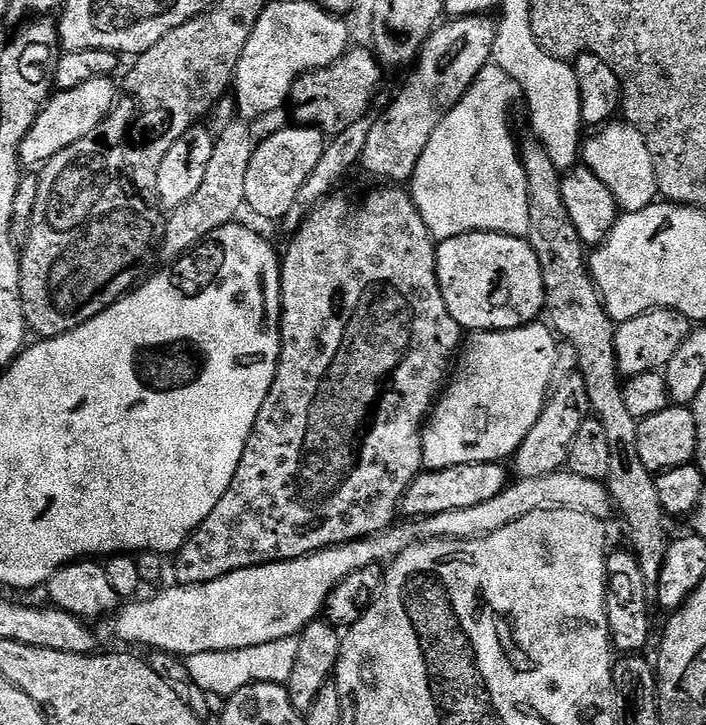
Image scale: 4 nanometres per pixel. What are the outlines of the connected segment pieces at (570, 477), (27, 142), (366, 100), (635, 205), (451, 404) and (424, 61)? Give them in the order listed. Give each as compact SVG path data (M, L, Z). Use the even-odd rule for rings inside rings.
M561 470L551 474L538 474L538 478L516 478L504 489L502 494L490 498L490 502L478 502L466 510L446 510L446 514L434 514L423 518L408 518L397 522L385 532L352 540L348 544L336 544L333 548L323 548L309 556L293 560L276 560L273 564L255 564L242 570L234 570L222 578L214 578L205 584L177 583L176 588L168 588L149 600L133 599L115 613L116 632L128 644L149 644L149 649L175 654L187 658L199 652L214 650L238 650L250 646L262 646L266 642L278 642L278 638L299 637L304 627L317 619L325 611L330 594L354 570L362 570L371 564L383 565L402 555L411 544L419 540L472 540L475 536L489 536L510 522L518 522L526 514L534 514L547 508L579 508L601 518L608 518L614 501L612 493L599 479L583 476L571 470Z
M95 76L93 80L83 83L82 86L57 91L41 108L34 126L30 126L30 130L22 142L21 165L43 165L58 154L62 154L62 150L74 146L74 142L78 142L78 138L86 138L86 134L90 134L90 130L97 128L112 113L118 100L118 88L117 85L115 88L111 84L112 82L109 77Z
M349 47L342 59L329 68L305 72L293 82L290 89L292 108L301 125L317 126L328 134L340 133L368 114L376 96L376 83L380 80L378 56L371 47Z
M609 122L599 129L592 141L582 148L582 160L587 167L600 175L610 186L620 202L621 209L637 212L646 206L657 203L661 195L658 160L644 133L631 122L616 124Z
M540 323L504 328L500 332L476 330L469 335L472 336L469 340L467 337L466 347L455 365L454 375L441 391L423 431L424 462L429 469L466 462L504 462L507 456L509 459L519 450L520 443L526 434L530 434L548 402L556 376L556 360L560 357L557 333L549 325L548 329Z
M487 15L462 16L449 19L441 23L424 41L418 52L416 73L404 84L404 89L397 94L389 106L388 112L381 111L367 139L366 150L362 154L360 164L372 176L377 176L380 182L408 182L411 181L414 170L418 166L418 158L422 158L422 150L430 143L430 134L434 134L438 122L456 105L466 94L466 90L478 78L481 70L492 60L492 47L495 46L497 25L488 21Z

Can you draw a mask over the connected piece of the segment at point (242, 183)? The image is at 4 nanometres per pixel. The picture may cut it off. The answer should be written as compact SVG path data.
M224 128L216 136L214 154L210 154L210 167L206 170L206 178L202 178L202 186L194 193L194 198L182 202L171 209L166 220L164 242L158 249L161 261L175 262L181 256L192 251L212 235L214 230L233 223L236 216L246 204L246 170L250 170L250 158L256 152L258 140L252 137L248 128Z

